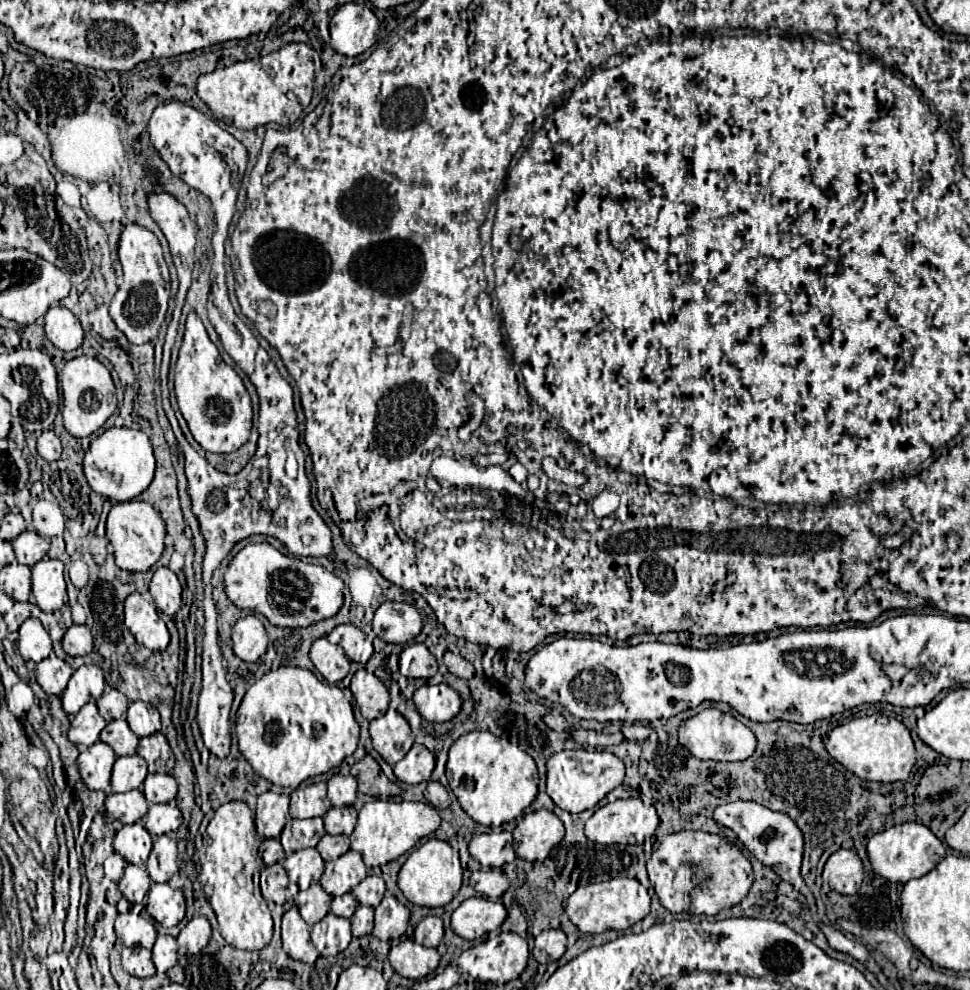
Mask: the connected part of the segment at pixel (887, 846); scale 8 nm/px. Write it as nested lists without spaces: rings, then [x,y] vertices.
[[[920,823],[894,825],[882,833],[876,833],[868,841],[868,859],[872,869],[892,883],[908,883],[910,879],[928,875],[946,857],[946,847],[942,841]]]

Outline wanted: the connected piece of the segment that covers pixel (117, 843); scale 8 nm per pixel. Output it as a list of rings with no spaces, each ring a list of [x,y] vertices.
[[[142,823],[124,825],[114,837],[114,851],[132,865],[144,865],[152,851],[152,837]]]

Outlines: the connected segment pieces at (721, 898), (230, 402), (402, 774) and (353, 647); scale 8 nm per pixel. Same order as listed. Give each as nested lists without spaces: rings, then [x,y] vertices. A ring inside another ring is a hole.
[[[680,831],[666,835],[648,861],[648,877],[660,903],[670,913],[690,915],[716,915],[722,909],[738,905],[748,895],[754,881],[750,861],[736,845],[728,843],[720,835],[702,831]],[[678,871],[694,873],[694,877],[690,877],[690,883],[686,883],[688,877],[684,877],[684,883],[676,883]],[[702,875],[706,875],[706,879],[702,879]]]
[[[194,313],[186,319],[186,333],[174,371],[178,407],[200,447],[210,453],[232,453],[240,449],[240,445],[248,441],[252,429],[250,395],[238,373],[220,359],[218,347],[208,339],[202,321]]]
[[[416,743],[408,751],[408,755],[394,765],[394,775],[408,785],[428,781],[432,771],[434,771],[434,755],[424,745]]]
[[[338,625],[328,635],[328,641],[342,645],[350,661],[365,664],[374,652],[373,640],[375,637],[374,632],[366,634],[354,625]]]

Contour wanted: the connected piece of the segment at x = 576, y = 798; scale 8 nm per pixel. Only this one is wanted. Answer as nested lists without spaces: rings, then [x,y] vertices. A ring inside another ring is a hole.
[[[588,749],[562,751],[548,759],[546,769],[548,769],[546,793],[560,809],[568,813],[582,813],[586,809],[592,809],[612,789],[622,785],[624,779],[624,763],[608,751],[588,751]]]

